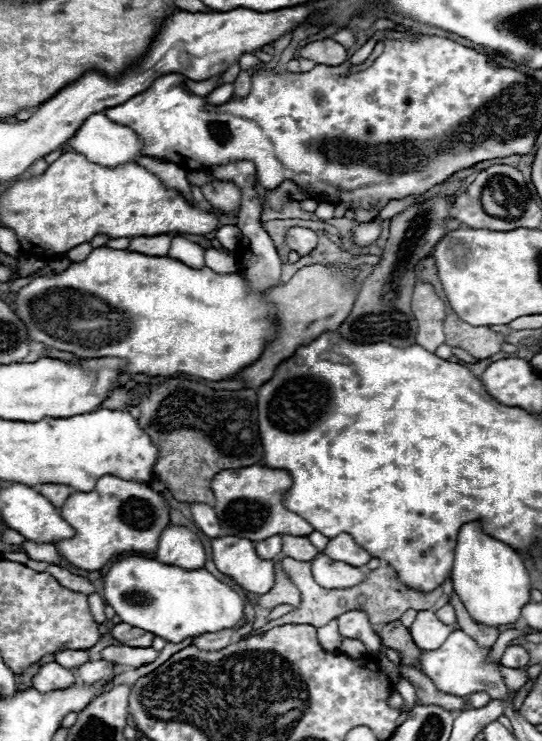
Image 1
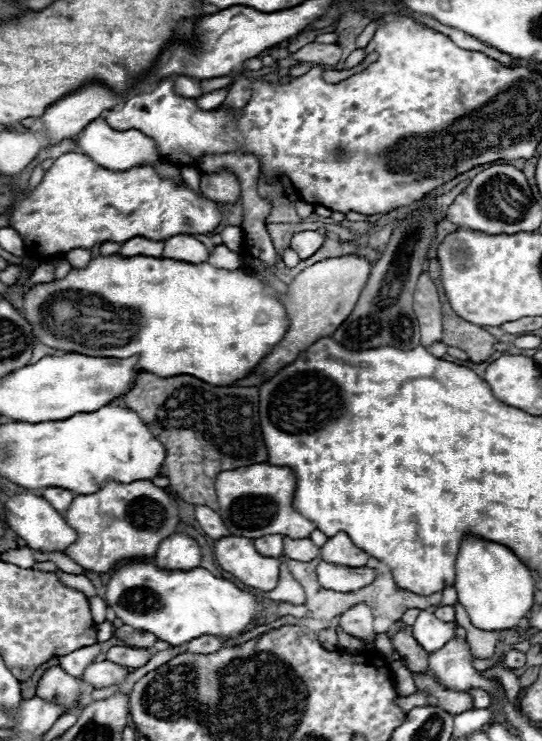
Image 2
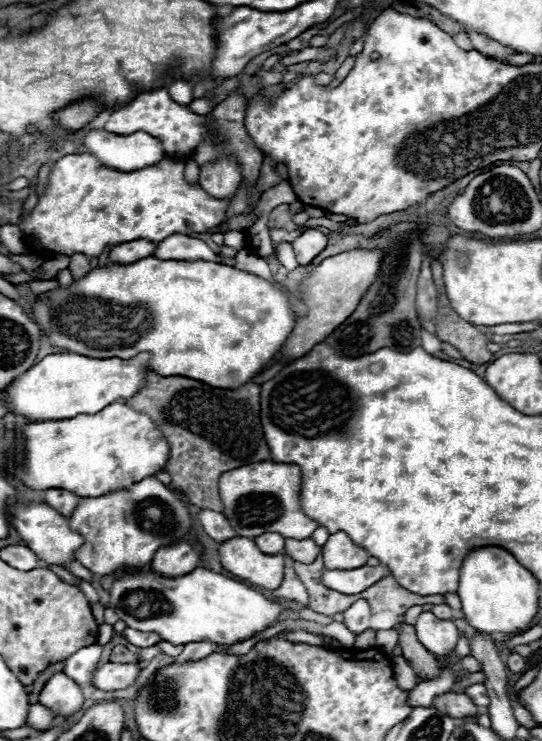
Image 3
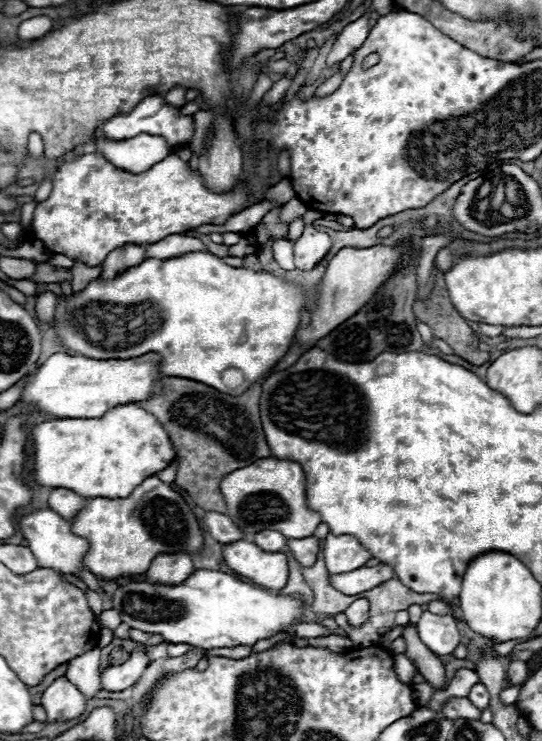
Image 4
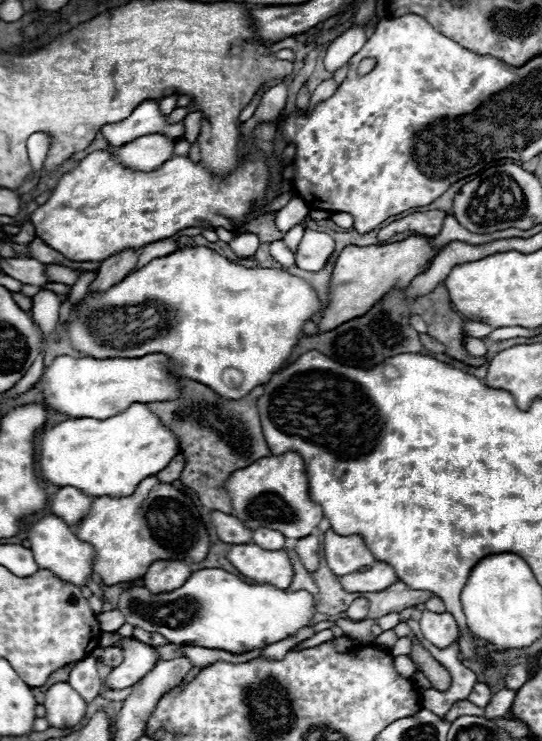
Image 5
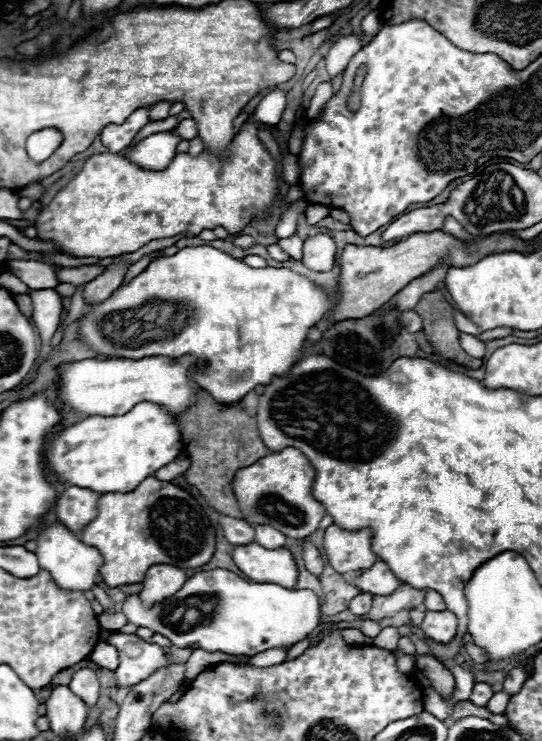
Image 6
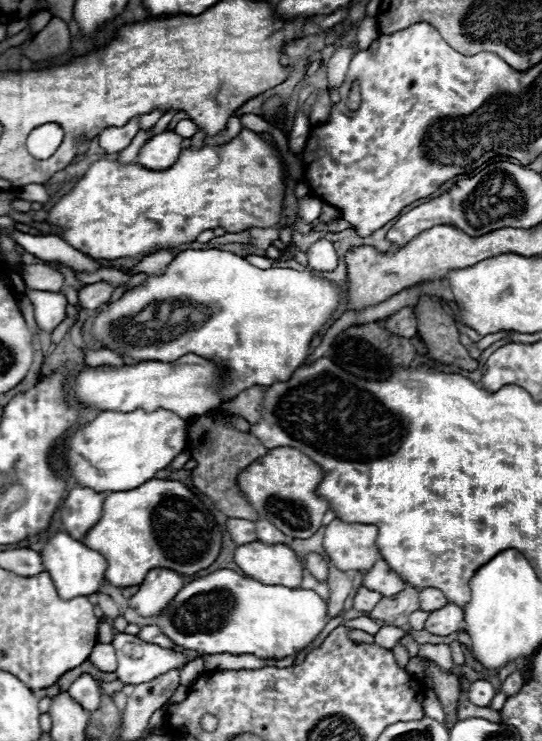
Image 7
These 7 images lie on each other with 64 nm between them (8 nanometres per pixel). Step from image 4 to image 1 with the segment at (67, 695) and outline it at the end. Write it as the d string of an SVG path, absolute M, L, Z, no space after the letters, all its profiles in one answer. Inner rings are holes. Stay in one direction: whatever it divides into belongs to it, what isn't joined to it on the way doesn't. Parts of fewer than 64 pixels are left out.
M48 662L48 664L40 666L38 674L32 678L34 688L42 690L42 692L60 690L60 688L72 686L74 682L76 682L76 676L68 668L56 664L56 662Z

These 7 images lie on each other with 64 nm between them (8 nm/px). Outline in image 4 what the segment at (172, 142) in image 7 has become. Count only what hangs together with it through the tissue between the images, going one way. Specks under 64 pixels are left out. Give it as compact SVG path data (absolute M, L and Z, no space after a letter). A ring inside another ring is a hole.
M138 134L128 140L94 138L92 142L96 146L96 152L102 154L110 164L134 174L148 170L172 152L162 136L150 134Z

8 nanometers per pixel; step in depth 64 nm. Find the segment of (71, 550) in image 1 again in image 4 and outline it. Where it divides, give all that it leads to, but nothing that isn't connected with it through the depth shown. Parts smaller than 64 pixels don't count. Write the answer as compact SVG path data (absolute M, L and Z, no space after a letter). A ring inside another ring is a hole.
M156 476L146 478L142 484L134 488L128 498L90 498L86 500L84 508L72 520L72 532L86 538L90 542L88 552L84 554L84 566L106 580L114 580L120 576L136 576L148 570L150 562L162 552L178 552L186 550L190 554L202 550L202 532L196 516L192 514L186 500L172 490L168 484L158 480Z

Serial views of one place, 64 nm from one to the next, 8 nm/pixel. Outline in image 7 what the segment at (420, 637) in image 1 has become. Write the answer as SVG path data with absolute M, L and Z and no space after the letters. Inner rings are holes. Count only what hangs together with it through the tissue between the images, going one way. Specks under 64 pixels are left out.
M446 604L444 608L430 612L424 630L428 630L434 636L448 636L458 632L460 622L462 622L462 610L454 604Z

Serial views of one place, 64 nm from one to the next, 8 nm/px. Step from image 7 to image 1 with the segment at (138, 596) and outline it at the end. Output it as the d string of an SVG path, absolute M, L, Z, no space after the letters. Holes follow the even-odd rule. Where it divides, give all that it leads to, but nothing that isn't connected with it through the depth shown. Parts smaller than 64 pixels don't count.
M168 524L160 534L156 558L184 570L198 570L204 568L206 552L198 534L188 526Z

